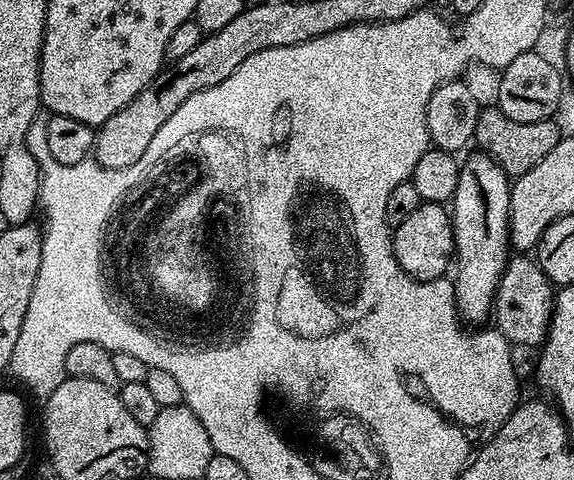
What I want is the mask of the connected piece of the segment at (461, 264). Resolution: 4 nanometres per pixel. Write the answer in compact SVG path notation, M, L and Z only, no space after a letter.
M483 151L469 152L468 158L463 158L458 175L458 187L450 202L452 219L452 234L456 251L454 254L454 284L456 287L456 308L468 323L484 323L489 320L492 312L492 300L496 297L496 288L502 279L502 271L508 265L510 256L510 234L508 231L508 216L510 215L510 195L512 187L510 178L493 157Z

